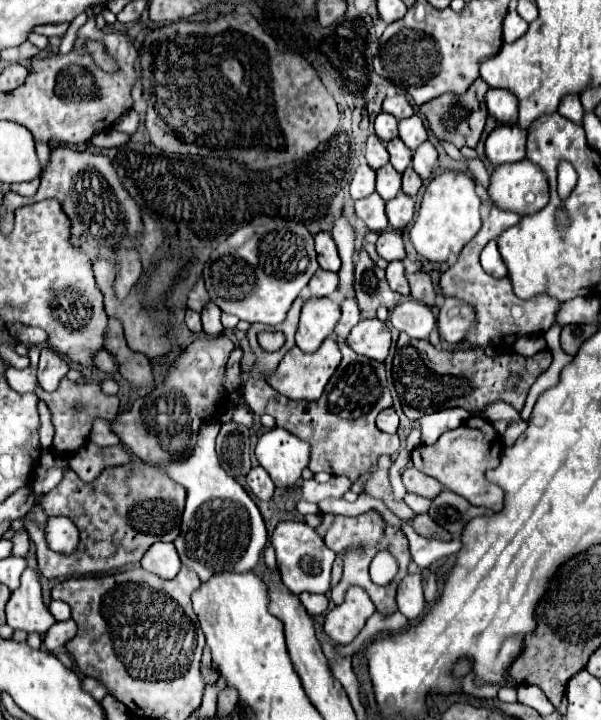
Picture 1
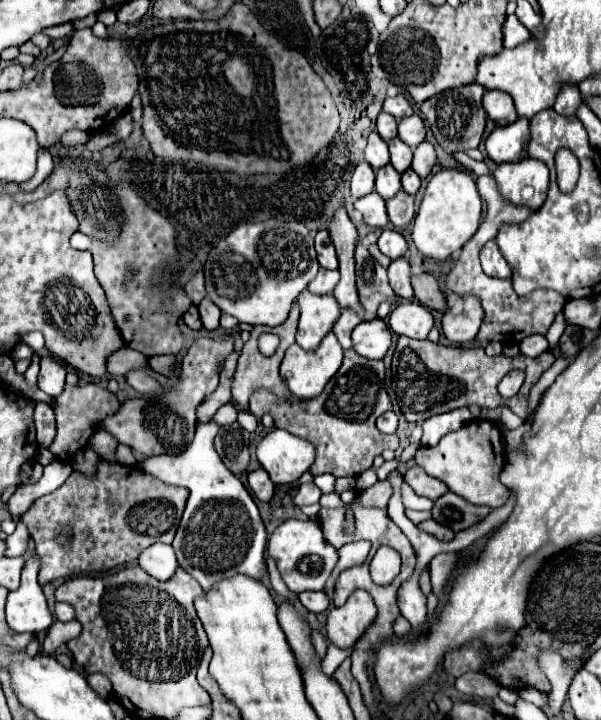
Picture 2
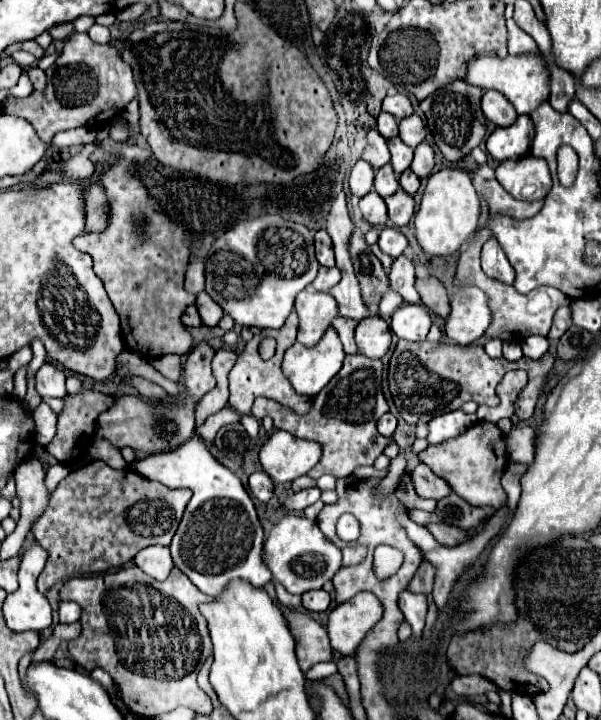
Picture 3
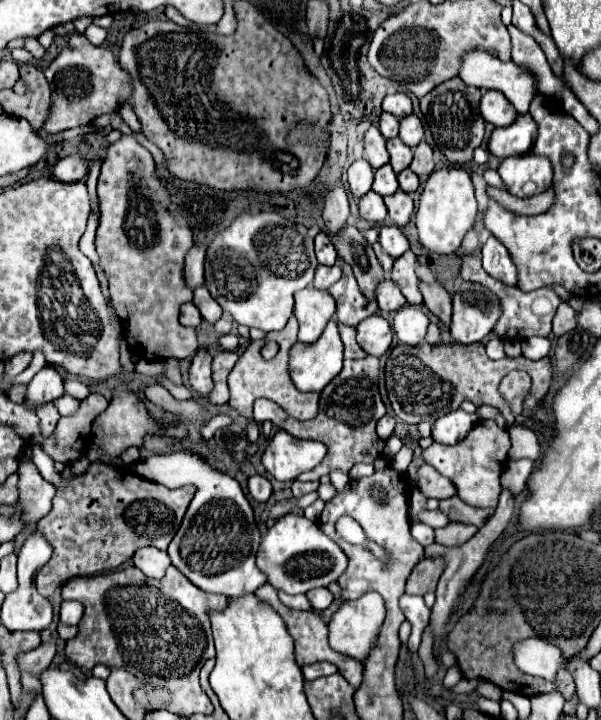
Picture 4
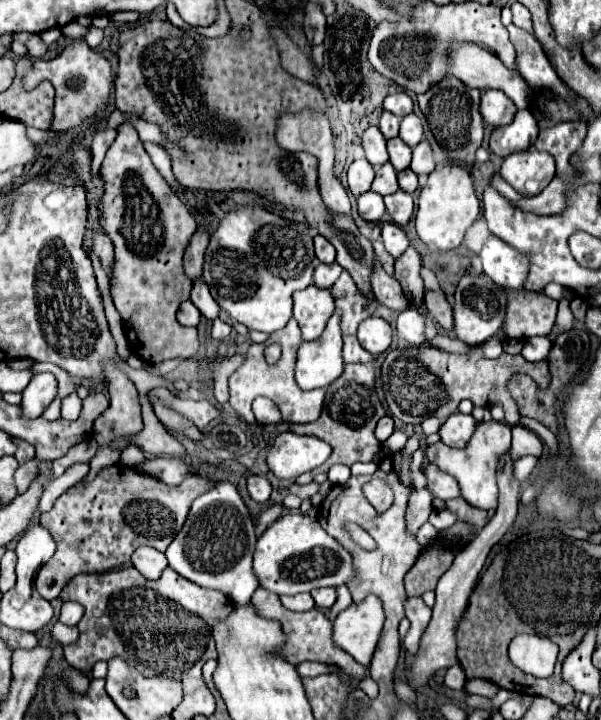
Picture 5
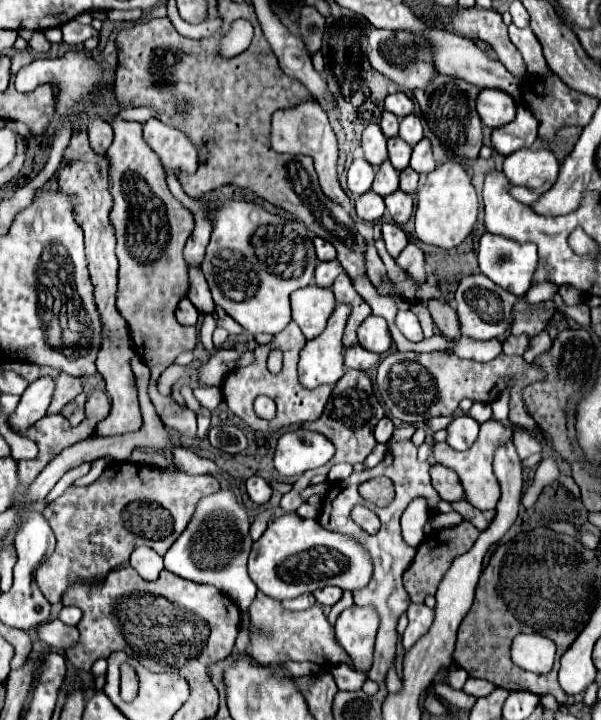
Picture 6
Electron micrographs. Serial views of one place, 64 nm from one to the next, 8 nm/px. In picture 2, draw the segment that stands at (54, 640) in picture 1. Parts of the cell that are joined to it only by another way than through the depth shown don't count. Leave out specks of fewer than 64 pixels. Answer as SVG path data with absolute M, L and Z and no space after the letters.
M70 620L66 624L64 622L54 622L50 626L50 630L48 630L48 636L46 636L44 644L42 644L42 652L40 654L44 654L44 656L54 654L60 644L64 644L64 642L68 642L72 638L78 638L80 632L82 632L82 626L80 626L78 620Z

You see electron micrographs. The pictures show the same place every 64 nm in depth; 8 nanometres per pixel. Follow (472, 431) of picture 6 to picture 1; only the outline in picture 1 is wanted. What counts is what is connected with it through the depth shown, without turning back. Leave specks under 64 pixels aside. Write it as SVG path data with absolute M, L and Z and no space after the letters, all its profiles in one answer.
M450 408L444 412L426 414L420 418L422 444L434 444L444 432L462 426L470 418L470 412L464 408Z

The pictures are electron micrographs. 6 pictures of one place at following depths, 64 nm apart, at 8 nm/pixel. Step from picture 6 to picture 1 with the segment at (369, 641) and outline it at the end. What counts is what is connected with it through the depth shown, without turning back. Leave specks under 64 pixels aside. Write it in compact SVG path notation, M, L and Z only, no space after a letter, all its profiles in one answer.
M350 588L344 604L334 606L326 614L324 632L336 644L350 644L374 612L376 612L376 608L374 608L370 596L362 588Z

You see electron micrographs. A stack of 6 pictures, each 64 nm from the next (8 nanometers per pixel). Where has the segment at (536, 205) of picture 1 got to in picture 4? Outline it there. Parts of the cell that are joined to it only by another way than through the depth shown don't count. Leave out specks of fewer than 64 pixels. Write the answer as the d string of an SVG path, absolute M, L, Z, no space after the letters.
M528 152L504 158L498 168L500 178L508 184L510 194L527 198L540 194L552 184L552 162L546 156Z

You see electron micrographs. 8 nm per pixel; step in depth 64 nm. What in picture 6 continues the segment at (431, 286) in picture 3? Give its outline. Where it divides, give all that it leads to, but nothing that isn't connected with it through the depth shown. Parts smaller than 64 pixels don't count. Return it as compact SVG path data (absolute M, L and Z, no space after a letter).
M430 300L428 310L434 318L434 324L438 326L440 334L448 340L458 340L460 338L460 322L456 316L456 310L452 310L446 302L442 300Z

